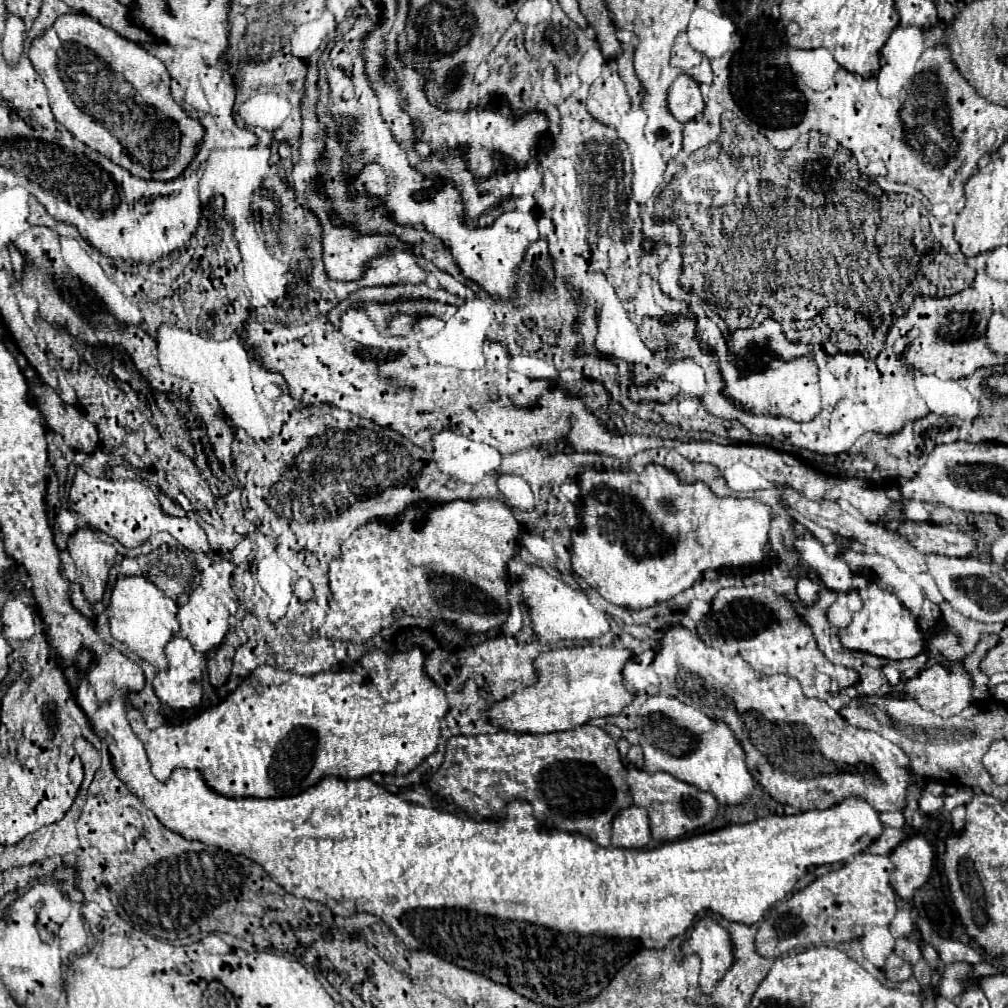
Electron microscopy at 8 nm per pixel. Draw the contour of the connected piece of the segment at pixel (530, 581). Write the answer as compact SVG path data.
M527 566L517 578L517 586L535 618L537 638L541 644L555 644L561 640L593 640L609 632L611 622L605 612L599 612L581 590L571 590L567 584L555 580L537 566Z

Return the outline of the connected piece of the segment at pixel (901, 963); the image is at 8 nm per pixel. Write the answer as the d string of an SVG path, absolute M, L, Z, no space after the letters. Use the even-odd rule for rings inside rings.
M891 954L885 962L885 968L883 968L887 980L891 982L903 982L905 978L911 976L911 966L897 954Z

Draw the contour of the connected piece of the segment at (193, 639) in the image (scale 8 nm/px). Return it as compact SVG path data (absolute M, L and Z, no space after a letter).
M223 560L223 562L213 562L201 578L201 584L191 592L189 600L179 608L177 620L180 626L179 638L187 638L193 644L193 650L197 652L207 652L211 648L217 648L227 630L229 630L229 618L237 612L239 600L237 594L233 592L233 562Z

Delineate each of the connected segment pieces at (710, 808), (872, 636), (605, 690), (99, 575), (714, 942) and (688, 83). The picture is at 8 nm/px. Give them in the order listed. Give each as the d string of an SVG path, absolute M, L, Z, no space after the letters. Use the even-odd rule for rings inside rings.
M633 768L629 772L629 786L631 786L633 804L645 808L649 814L655 842L681 840L685 834L693 832L695 828L711 822L713 812L717 808L717 800L713 798L713 794L701 792L691 784L679 782L677 778L673 778L671 774L665 774L665 772L649 774L645 770Z
M869 582L869 584L861 586L859 594L863 598L863 608L853 614L851 624L845 628L845 636L841 638L841 644L845 648L859 650L859 652L871 652L889 662L907 660L907 658L919 656L923 652L927 634L921 630L921 618L915 618L899 602L899 598L895 594L881 588L879 582Z
M573 646L549 648L535 660L537 680L533 686L515 692L513 696L495 702L487 716L503 730L549 734L575 730L597 716L619 714L633 698L623 684L623 666L631 658L627 648L615 646Z
M79 528L69 536L67 550L77 564L79 580L87 600L99 602L105 592L105 582L115 563L117 551L111 544L99 540L93 530Z
M701 920L693 928L689 942L679 952L679 958L687 958L693 954L699 956L701 962L699 982L703 990L713 990L733 964L729 936L713 920Z
M677 76L669 86L667 96L667 110L679 122L691 120L703 112L703 100L699 94L697 84L689 76Z

